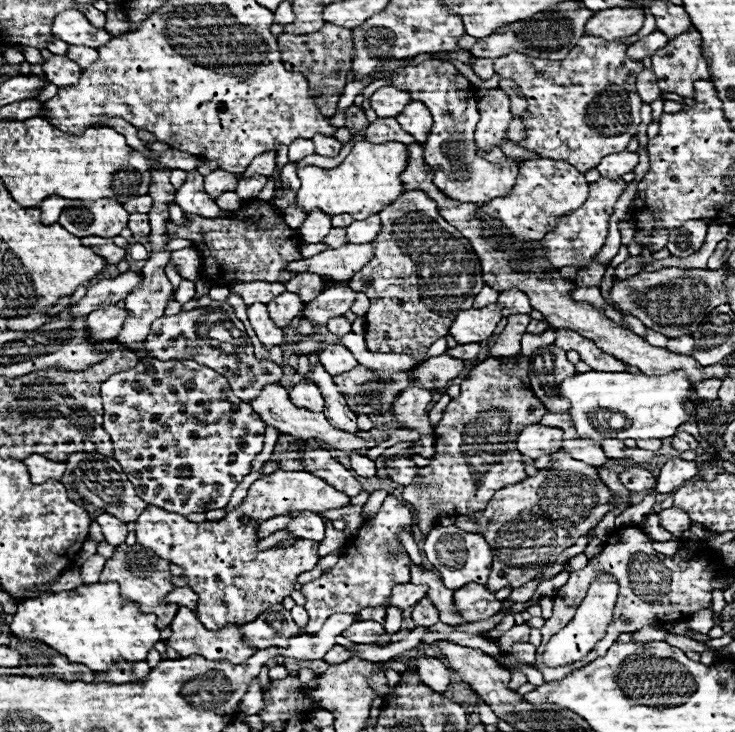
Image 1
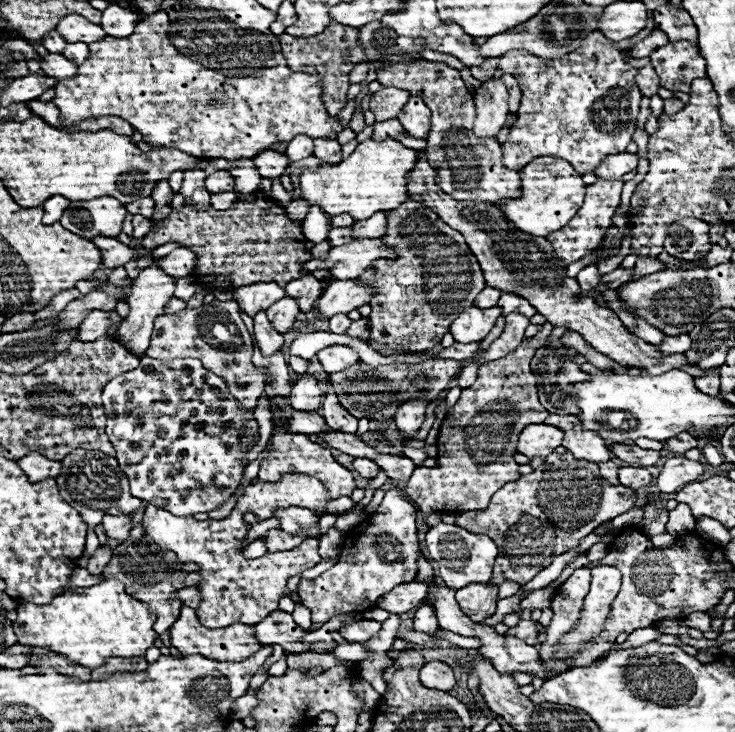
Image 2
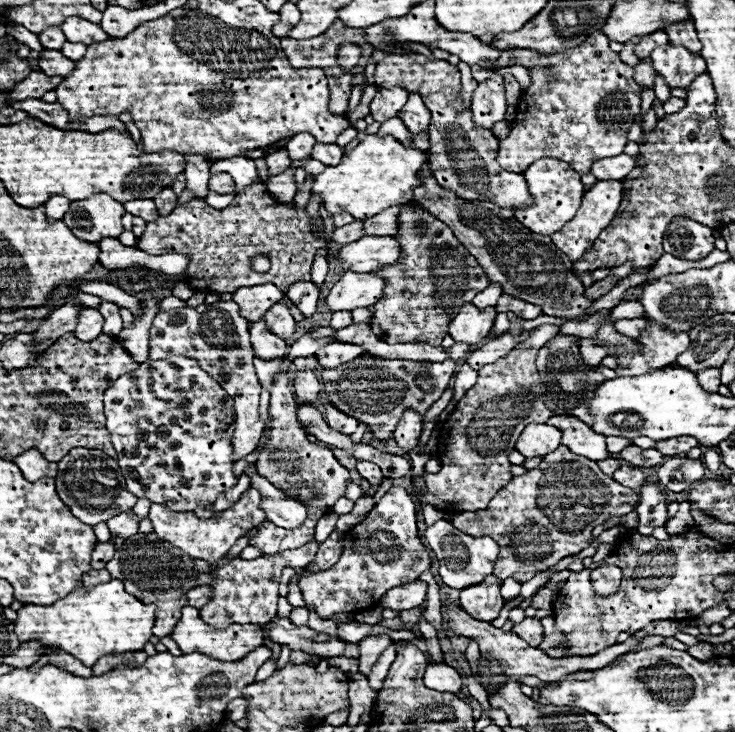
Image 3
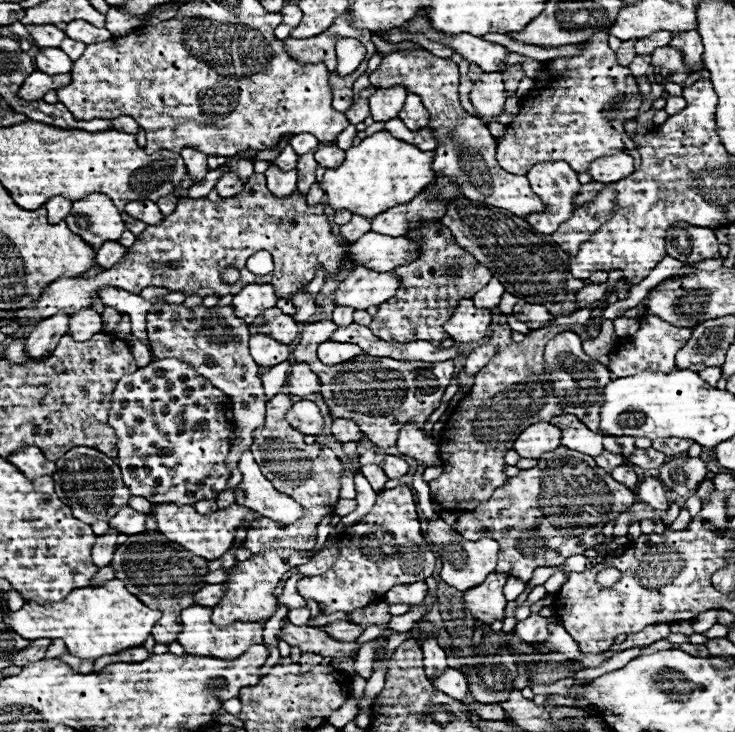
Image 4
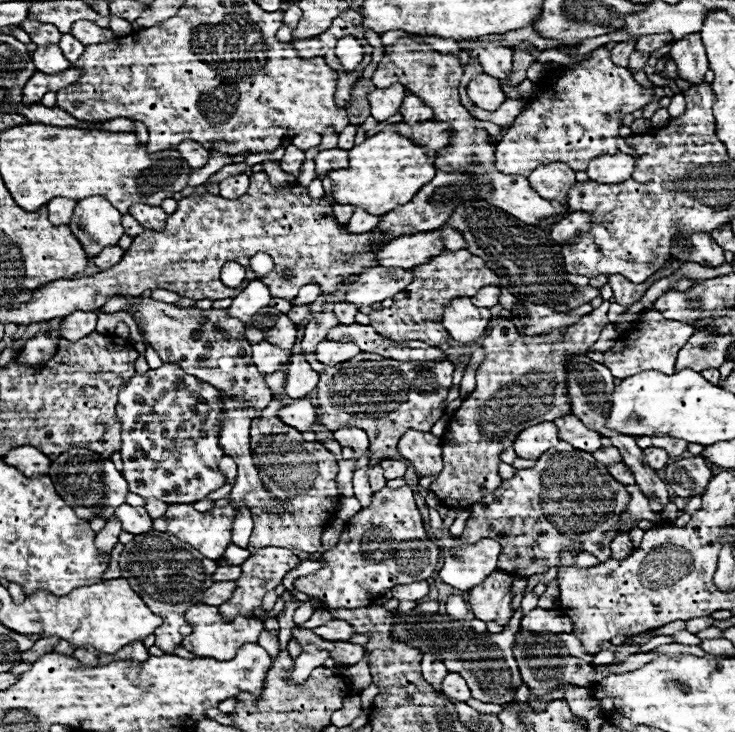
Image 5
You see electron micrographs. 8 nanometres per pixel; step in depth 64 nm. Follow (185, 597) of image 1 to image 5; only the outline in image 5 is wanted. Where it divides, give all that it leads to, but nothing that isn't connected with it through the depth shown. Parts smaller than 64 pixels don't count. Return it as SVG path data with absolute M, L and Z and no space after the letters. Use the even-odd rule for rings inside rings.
M214 582L202 596L202 604L208 606L220 606L222 602L226 602L226 598L232 596L236 582Z

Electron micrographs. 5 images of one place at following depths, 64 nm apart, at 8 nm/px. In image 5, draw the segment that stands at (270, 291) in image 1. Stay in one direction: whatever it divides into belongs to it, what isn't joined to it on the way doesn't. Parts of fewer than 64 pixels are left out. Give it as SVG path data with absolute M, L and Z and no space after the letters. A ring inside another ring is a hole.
M254 280L234 298L232 306L228 308L228 314L232 318L240 318L242 322L250 322L252 316L260 308L270 306L270 302L272 302L272 296L270 296L268 286L262 284L260 280Z

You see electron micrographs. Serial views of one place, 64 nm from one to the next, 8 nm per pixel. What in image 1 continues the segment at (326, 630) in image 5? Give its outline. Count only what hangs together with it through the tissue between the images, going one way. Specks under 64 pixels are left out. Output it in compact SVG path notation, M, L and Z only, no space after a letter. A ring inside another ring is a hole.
M372 620L356 621L348 630L342 632L342 636L356 644L376 644L382 634L386 634L384 626Z

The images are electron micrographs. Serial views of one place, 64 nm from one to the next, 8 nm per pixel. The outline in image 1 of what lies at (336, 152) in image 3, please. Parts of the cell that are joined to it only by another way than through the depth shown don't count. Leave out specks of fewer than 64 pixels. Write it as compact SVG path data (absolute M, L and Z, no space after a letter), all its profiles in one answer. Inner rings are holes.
M316 134L316 136L312 138L312 142L316 144L316 154L320 154L320 156L336 158L338 152L340 152L340 148L342 148L342 144L340 144L336 138L332 138L332 136L322 136L322 134Z

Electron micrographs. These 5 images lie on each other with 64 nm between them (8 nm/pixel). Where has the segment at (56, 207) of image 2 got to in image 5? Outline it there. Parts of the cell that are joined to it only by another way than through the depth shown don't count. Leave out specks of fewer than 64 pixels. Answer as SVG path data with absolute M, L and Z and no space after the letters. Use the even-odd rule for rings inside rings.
M52 198L46 206L48 206L48 220L52 224L68 224L68 218L72 218L76 202L70 198Z

